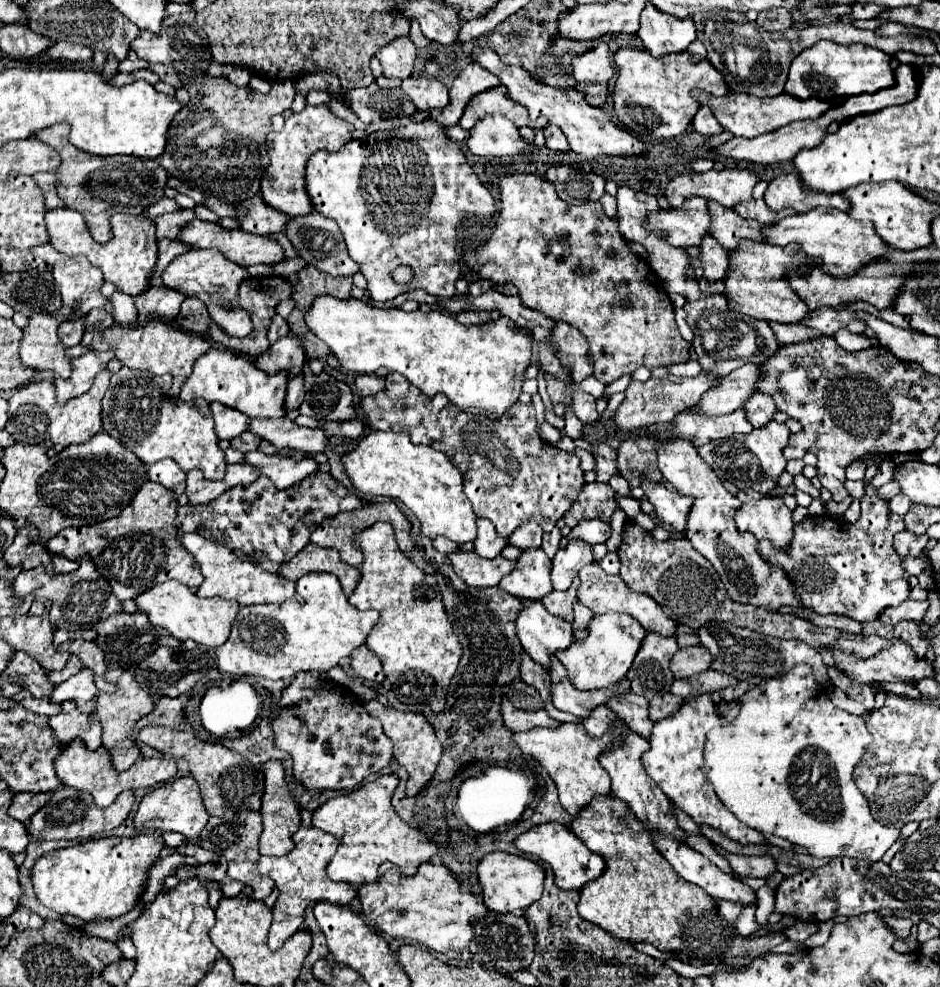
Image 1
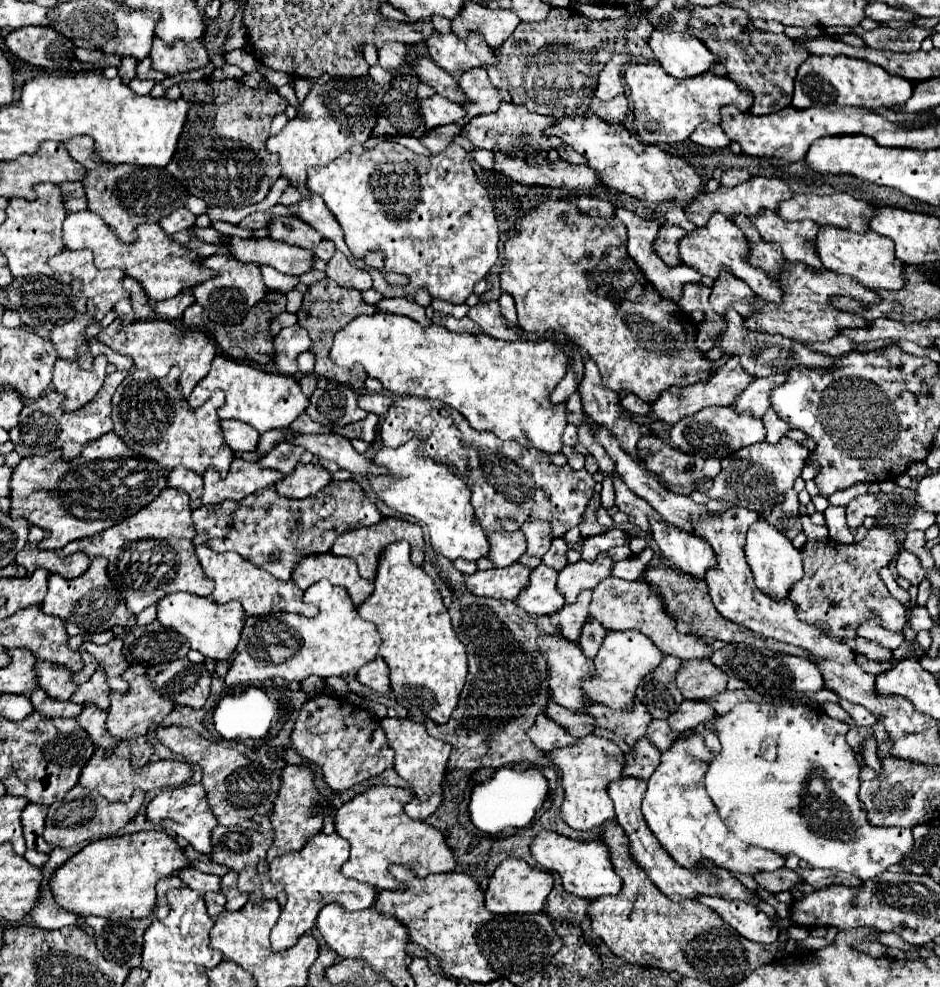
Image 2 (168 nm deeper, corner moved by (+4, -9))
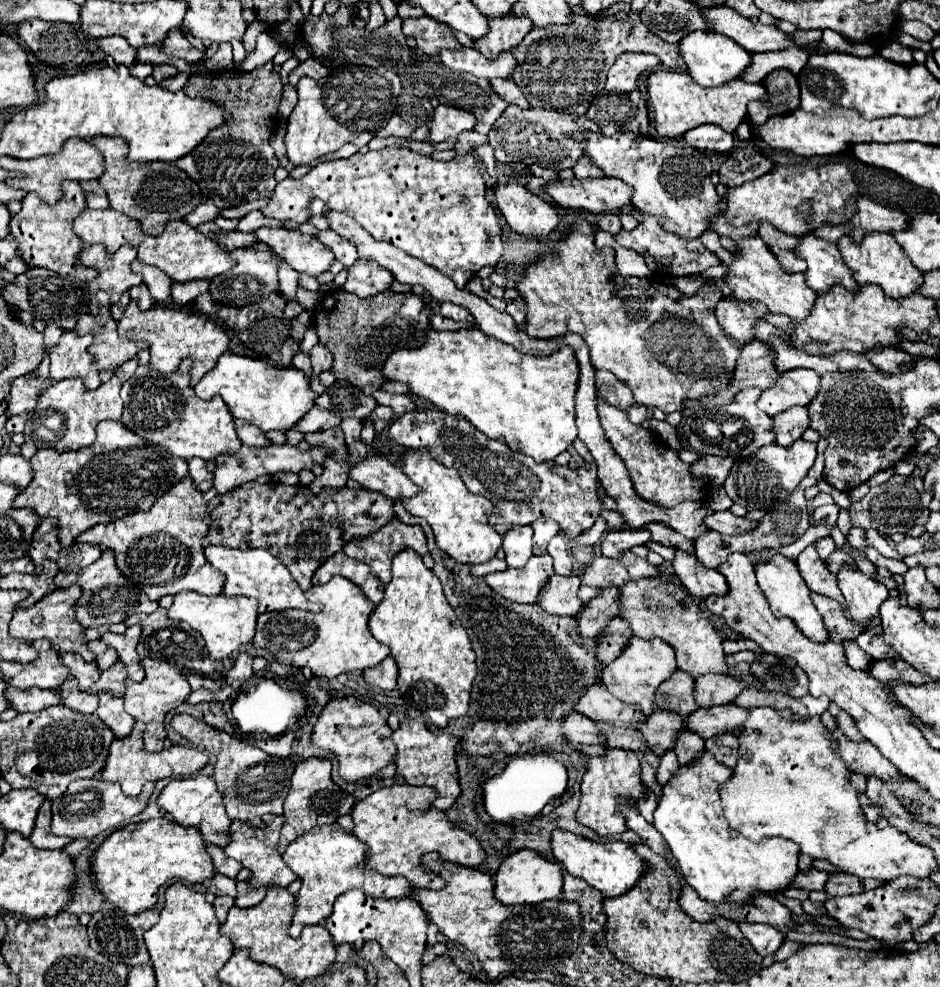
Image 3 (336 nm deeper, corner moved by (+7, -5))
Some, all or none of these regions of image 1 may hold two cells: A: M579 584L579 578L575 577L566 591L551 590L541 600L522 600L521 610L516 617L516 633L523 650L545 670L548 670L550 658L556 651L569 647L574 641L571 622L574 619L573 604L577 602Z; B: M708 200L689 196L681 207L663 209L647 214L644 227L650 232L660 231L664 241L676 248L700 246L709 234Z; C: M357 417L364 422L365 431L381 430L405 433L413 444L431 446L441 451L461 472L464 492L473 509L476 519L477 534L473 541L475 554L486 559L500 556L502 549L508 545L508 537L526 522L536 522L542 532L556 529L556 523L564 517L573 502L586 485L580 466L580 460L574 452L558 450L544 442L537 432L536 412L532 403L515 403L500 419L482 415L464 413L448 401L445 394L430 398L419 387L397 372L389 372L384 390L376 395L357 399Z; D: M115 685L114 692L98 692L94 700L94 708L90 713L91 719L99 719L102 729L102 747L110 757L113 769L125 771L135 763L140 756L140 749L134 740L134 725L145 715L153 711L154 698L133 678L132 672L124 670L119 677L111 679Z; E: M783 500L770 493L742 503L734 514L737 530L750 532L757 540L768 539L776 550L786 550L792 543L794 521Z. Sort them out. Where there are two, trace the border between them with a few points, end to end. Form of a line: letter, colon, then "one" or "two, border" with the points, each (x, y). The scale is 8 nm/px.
A: two, border (541, 600), (540, 602), (552, 614), (570, 622)
B: one
C: two, border (478, 518), (486, 518), (500, 536), (507, 538)
D: one
E: one

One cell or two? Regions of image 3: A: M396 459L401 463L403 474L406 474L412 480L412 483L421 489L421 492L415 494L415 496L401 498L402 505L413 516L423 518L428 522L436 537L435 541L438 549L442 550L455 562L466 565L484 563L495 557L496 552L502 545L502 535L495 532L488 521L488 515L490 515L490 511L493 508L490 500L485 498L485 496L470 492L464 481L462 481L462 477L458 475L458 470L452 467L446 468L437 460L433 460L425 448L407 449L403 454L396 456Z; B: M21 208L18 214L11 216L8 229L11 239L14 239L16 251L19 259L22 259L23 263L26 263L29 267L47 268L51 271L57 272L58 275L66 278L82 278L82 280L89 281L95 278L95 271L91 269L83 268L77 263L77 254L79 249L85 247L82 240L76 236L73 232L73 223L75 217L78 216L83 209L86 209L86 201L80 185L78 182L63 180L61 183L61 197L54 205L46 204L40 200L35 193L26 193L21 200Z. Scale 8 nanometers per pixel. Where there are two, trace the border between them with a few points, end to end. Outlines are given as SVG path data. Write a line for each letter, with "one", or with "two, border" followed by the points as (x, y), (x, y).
A: one
B: one

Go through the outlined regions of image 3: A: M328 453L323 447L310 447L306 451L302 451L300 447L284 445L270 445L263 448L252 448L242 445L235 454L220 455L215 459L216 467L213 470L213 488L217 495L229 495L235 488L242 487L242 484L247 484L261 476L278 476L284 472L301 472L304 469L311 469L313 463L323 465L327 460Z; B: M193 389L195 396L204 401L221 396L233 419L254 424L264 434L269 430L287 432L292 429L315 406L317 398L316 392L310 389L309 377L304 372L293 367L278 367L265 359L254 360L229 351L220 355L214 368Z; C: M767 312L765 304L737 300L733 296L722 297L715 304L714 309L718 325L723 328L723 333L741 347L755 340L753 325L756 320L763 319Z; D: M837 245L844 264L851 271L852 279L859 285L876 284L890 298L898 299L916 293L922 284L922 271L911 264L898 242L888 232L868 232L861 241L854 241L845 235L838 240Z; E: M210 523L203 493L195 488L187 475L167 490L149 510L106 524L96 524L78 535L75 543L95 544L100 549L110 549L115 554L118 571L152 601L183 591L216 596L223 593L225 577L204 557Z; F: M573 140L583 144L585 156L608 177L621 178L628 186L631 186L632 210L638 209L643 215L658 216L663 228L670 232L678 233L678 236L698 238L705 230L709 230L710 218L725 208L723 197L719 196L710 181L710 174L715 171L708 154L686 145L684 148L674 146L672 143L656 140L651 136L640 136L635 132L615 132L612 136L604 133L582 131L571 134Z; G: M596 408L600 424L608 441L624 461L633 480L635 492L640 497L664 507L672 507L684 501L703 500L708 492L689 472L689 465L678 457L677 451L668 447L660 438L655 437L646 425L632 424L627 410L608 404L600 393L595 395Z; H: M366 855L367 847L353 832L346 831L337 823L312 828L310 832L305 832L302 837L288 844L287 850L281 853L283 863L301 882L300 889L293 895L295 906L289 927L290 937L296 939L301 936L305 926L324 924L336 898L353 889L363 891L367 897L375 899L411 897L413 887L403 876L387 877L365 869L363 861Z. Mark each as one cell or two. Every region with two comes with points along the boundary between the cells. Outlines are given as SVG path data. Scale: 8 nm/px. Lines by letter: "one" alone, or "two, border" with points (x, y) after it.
A: one
B: one
C: one
D: one
E: one
F: one
G: one
H: one

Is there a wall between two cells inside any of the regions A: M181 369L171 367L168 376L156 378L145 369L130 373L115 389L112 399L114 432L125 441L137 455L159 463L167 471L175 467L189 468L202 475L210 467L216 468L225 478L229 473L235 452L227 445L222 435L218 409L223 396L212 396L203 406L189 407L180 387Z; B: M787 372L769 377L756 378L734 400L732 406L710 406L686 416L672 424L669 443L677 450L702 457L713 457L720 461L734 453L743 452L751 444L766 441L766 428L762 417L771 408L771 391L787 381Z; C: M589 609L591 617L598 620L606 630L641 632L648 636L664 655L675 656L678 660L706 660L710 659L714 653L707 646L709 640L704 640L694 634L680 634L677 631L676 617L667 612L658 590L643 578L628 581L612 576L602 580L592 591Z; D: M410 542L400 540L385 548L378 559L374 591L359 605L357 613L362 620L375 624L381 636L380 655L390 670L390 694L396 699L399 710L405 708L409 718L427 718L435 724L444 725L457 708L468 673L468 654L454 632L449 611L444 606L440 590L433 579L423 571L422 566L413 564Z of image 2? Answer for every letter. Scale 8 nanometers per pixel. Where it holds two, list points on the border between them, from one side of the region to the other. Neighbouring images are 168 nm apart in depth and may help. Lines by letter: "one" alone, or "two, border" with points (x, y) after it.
A: one
B: two, border (731, 407), (737, 412), (749, 410), (761, 419)
C: one
D: one

